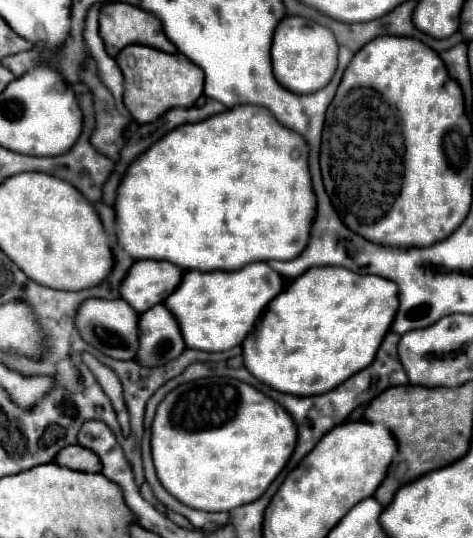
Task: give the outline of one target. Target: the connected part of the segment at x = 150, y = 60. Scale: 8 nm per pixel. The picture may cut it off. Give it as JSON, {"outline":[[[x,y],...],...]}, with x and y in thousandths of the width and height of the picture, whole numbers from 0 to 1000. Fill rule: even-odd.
{"outline":[[[271,84],[245,106],[262,139],[262,195],[288,229],[317,229],[364,199],[406,199],[427,177],[431,136],[385,99],[347,99],[304,84]]]}

